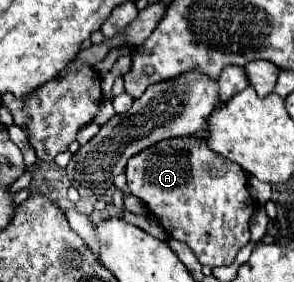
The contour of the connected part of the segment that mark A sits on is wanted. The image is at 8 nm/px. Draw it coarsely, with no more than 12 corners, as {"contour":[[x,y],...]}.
{"contour":[[193,136],[125,172],[165,232],[203,266],[249,242],[239,164]]}

